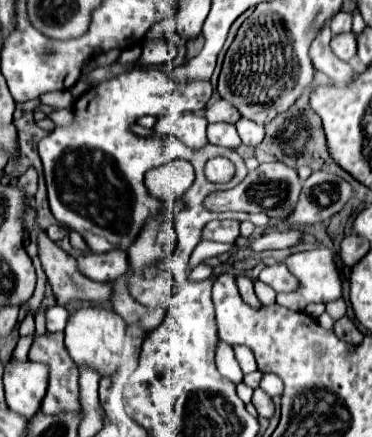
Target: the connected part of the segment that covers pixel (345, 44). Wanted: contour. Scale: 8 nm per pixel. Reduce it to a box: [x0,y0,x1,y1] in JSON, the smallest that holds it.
[330,33,356,61]

